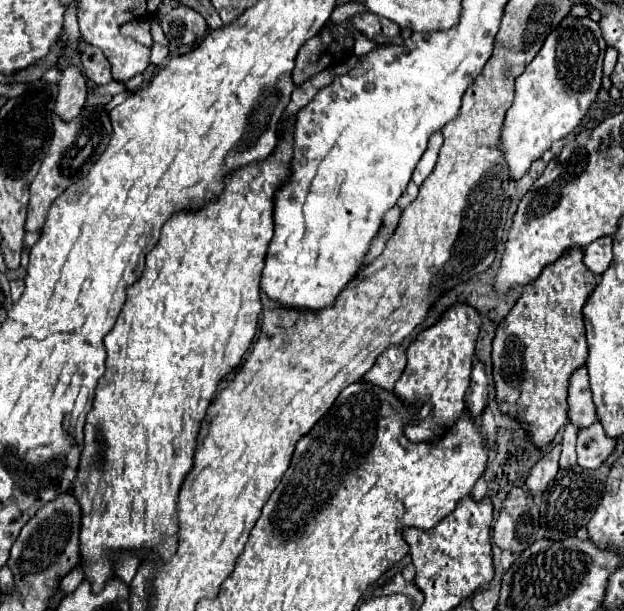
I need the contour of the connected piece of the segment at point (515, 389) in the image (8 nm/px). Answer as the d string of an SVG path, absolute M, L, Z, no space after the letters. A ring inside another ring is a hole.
M581 250L547 264L539 278L523 286L523 294L497 326L493 340L493 376L497 404L525 422L531 440L545 448L567 422L569 376L587 360L583 306L593 292L595 274L583 264Z

